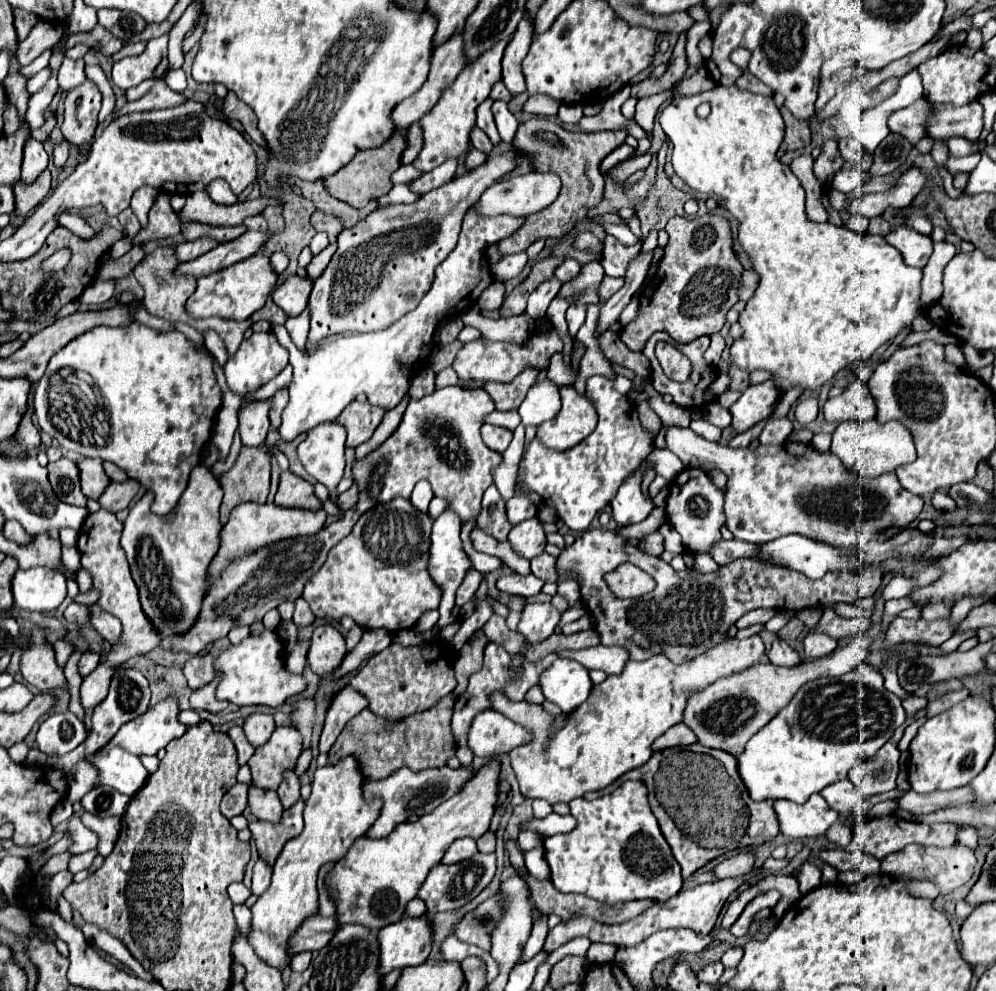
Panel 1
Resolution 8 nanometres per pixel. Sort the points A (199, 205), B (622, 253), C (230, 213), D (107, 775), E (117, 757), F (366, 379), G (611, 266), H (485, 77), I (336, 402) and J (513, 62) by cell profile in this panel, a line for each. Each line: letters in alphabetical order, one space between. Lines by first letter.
A C
B G
D E
F I
H
J

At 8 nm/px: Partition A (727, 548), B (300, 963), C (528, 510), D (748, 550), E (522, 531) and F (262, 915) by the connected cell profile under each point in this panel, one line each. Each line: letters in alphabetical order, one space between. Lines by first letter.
A D
B
C
E
F

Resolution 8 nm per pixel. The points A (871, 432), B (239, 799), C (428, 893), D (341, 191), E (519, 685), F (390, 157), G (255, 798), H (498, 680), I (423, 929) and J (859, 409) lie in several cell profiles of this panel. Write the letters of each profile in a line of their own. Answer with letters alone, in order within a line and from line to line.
A
B
C
D F
E H
G
I
J

